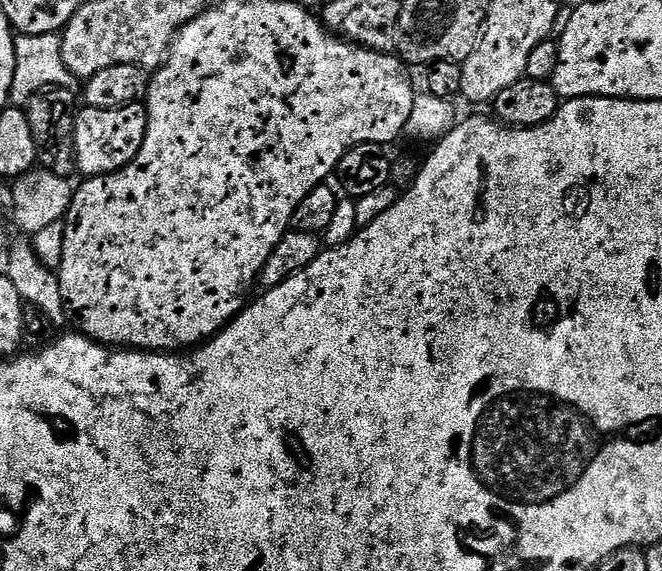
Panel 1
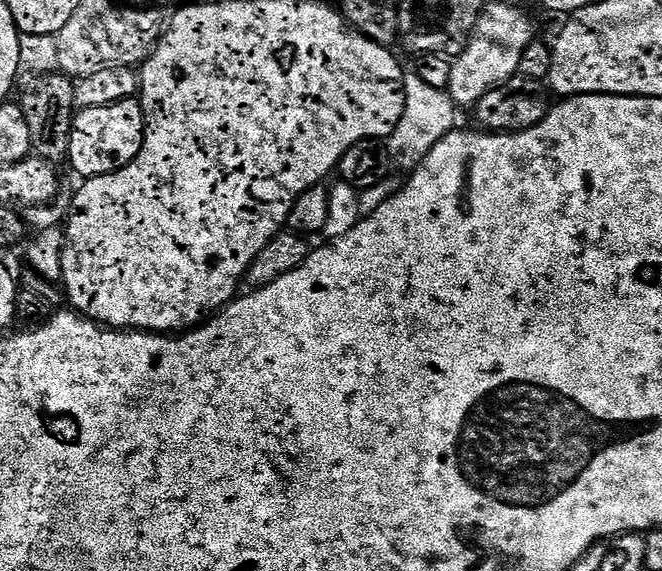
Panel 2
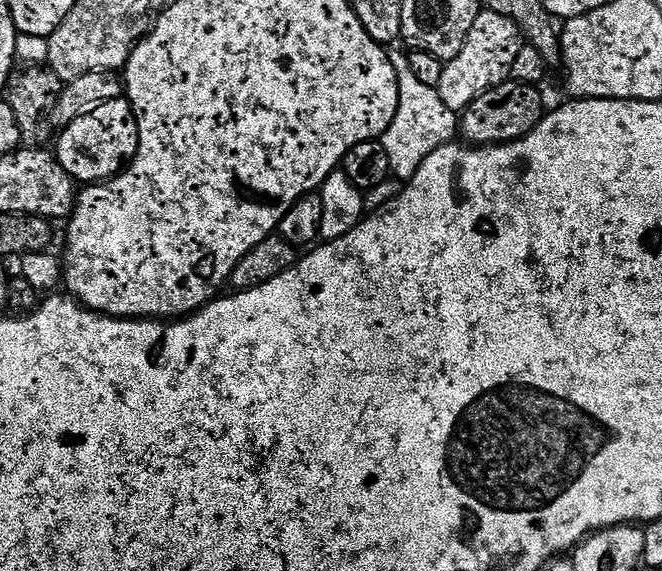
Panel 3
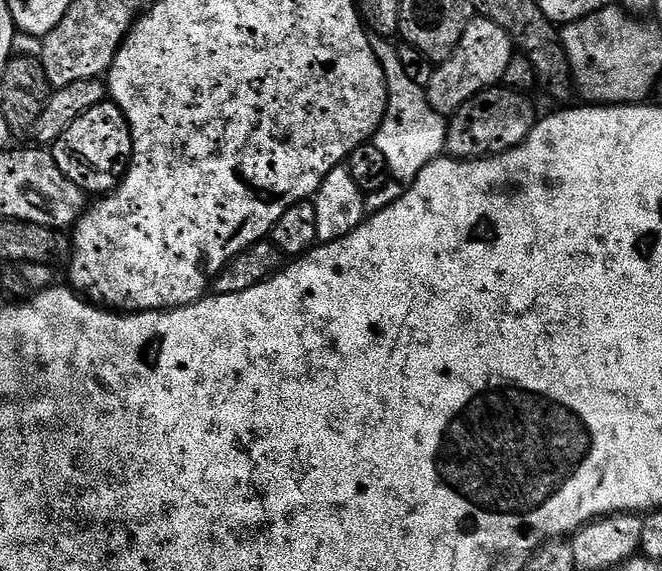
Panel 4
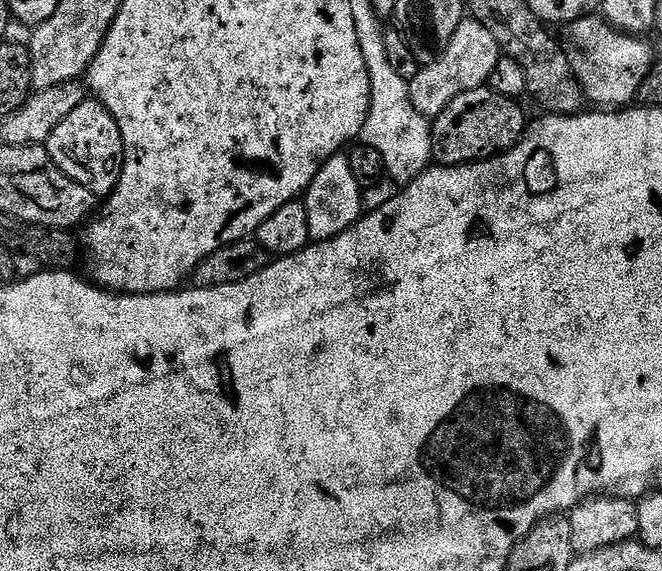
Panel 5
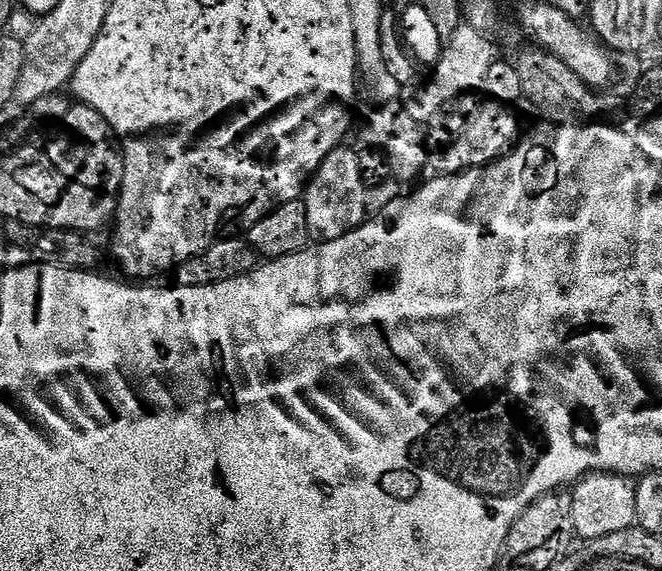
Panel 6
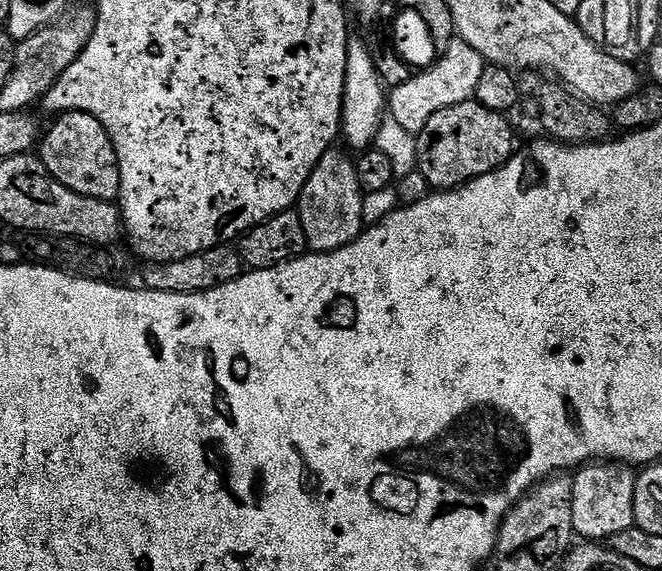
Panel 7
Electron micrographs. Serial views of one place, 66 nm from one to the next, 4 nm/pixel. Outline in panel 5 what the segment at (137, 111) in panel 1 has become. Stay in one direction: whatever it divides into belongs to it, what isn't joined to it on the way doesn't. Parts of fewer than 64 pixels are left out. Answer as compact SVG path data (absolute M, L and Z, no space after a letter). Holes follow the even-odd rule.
M86 98L78 110L66 114L62 122L50 134L46 145L50 158L74 182L86 186L93 196L107 198L118 186L124 169L124 143L118 122L106 110L106 106L95 98Z

